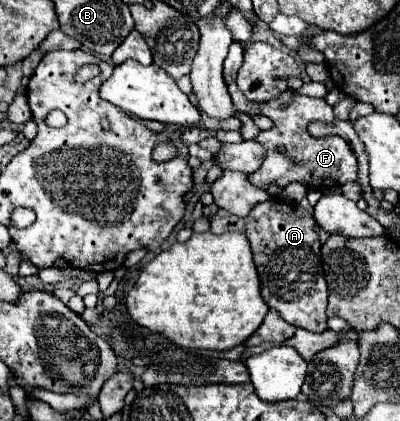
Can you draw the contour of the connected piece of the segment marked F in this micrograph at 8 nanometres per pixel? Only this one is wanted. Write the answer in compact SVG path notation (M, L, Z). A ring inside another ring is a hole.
M233 42L229 48L229 56L223 62L223 78L225 78L225 84L229 86L229 94L231 94L235 108L245 114L265 114L267 118L273 120L273 128L259 132L255 136L255 140L259 144L263 144L263 148L265 148L265 160L257 172L247 174L247 180L251 180L253 186L259 186L263 190L267 190L271 184L285 188L291 182L299 182L307 188L313 186L317 190L329 190L329 188L335 188L335 186L341 186L347 182L355 182L357 180L357 156L351 150L351 146L339 136L313 138L307 132L307 124L313 120L333 122L335 120L333 108L323 98L309 98L309 96L295 94L291 90L281 92L279 100L269 100L265 104L253 104L249 100L245 100L245 96L241 94L241 90L235 84L237 70L239 70L241 62L243 62L243 46L239 42ZM277 146L283 146L287 152L277 154L275 152Z

